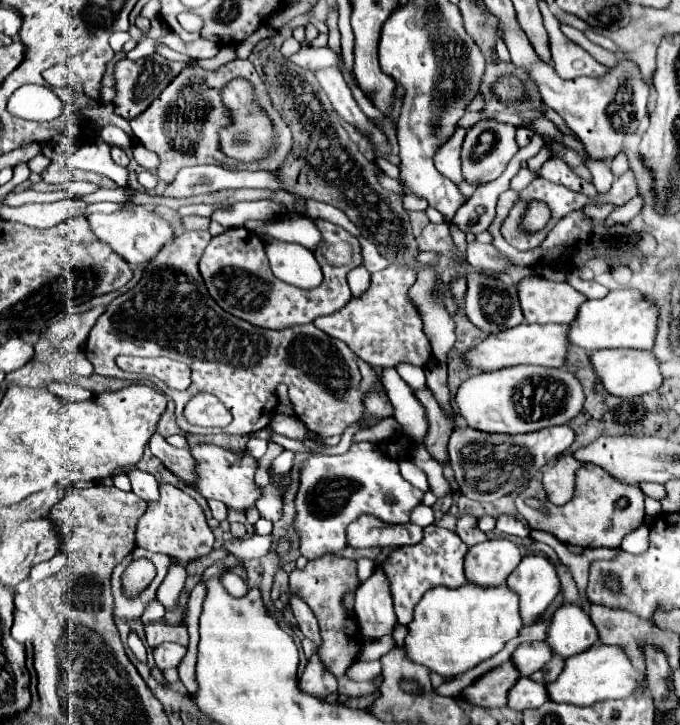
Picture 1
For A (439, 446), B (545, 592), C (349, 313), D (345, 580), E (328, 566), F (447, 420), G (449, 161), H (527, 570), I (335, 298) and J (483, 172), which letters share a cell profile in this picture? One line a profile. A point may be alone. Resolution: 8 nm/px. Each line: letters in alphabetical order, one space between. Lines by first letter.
A F
B H
C
D E
G
I
J

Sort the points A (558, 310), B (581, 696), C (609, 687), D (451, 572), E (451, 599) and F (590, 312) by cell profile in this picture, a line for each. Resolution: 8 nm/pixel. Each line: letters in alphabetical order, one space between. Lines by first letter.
A
B C
D
E
F

